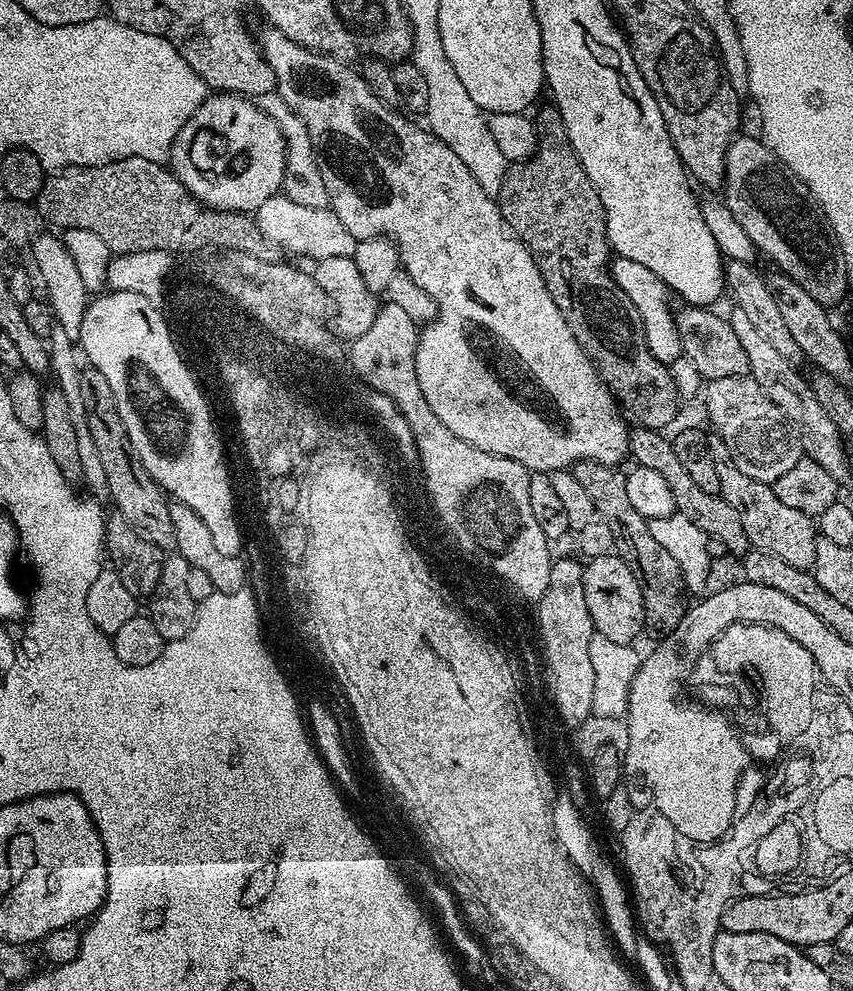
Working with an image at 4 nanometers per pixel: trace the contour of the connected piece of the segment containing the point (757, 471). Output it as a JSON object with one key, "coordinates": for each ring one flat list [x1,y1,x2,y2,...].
{"coordinates":[[751,376,707,381,703,396,708,407,708,420,716,427,713,428,715,435,726,442,726,450,742,474,750,474,750,478,772,485,782,478,782,474,786,474,786,470,793,468,794,462,802,459,799,434,786,414,782,414,782,410,766,398,762,386,758,386]]}

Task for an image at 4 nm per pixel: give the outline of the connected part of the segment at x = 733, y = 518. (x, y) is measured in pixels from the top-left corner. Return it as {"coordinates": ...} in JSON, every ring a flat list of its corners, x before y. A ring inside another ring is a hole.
{"coordinates":[[640,425,633,427,629,431,629,453,631,459,639,467,657,470,658,474,666,480,670,485,670,492,674,496,676,512,689,519,697,528,706,533,711,539,716,539,721,546,736,558,742,558,750,550,746,532,742,527,742,520,738,515,738,510,730,502,719,495,707,494,706,490,702,490,700,486,695,485,690,474,683,469,679,463,679,459,675,456,671,439,659,429,646,428]]}

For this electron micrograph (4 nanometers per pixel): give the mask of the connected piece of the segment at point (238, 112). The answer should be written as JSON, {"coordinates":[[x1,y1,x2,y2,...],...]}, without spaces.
{"coordinates":[[216,92,209,94,194,110,194,114,178,130,172,143,170,157,172,173,186,186,186,190,195,200,199,200,205,208,216,208,220,212,255,213,266,198,277,195,284,186,286,170,286,142,280,124,274,122,260,108,259,103,249,97,238,96,234,92]]}

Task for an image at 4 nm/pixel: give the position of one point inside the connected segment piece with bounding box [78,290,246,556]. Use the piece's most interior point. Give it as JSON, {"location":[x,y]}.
{"location":[164,407]}

